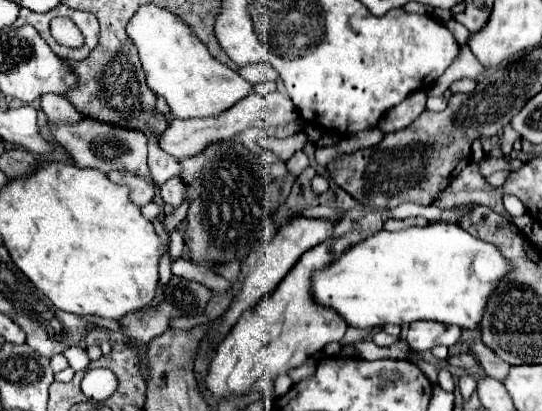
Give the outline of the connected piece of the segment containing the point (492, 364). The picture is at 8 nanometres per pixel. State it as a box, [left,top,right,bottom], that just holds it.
[470,337,510,381]

